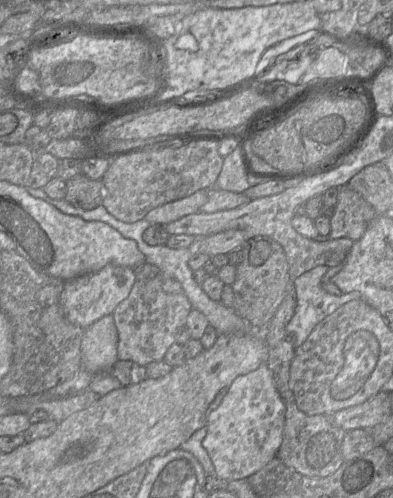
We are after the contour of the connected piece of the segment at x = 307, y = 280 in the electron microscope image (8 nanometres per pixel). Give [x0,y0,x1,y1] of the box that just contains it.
[286,265,362,348]

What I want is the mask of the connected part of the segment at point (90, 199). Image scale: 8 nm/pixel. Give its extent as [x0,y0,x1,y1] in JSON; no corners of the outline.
[65,174,104,210]

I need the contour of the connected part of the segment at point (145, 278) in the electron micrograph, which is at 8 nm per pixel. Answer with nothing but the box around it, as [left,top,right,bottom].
[113,262,192,367]

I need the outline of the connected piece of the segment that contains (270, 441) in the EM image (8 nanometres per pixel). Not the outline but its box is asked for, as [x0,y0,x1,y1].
[202,363,285,481]

